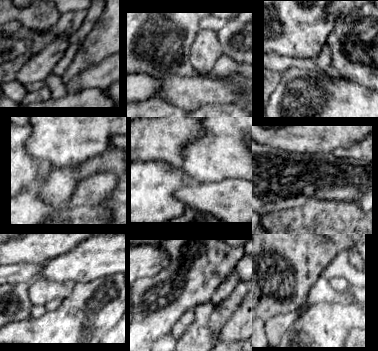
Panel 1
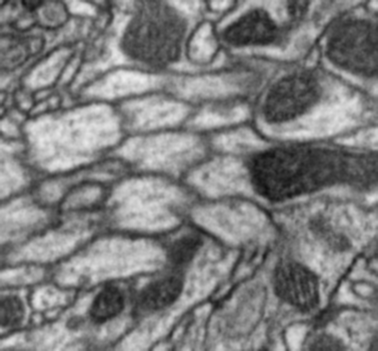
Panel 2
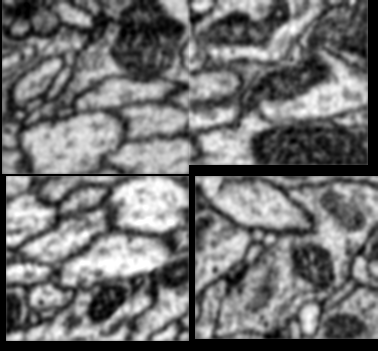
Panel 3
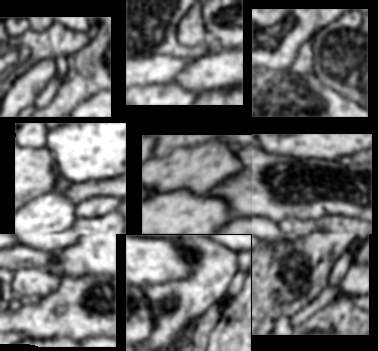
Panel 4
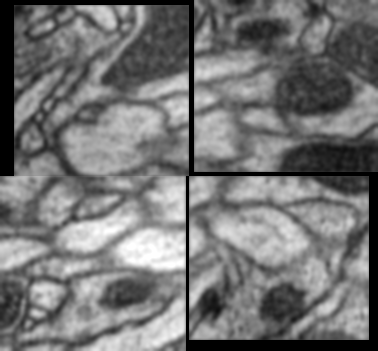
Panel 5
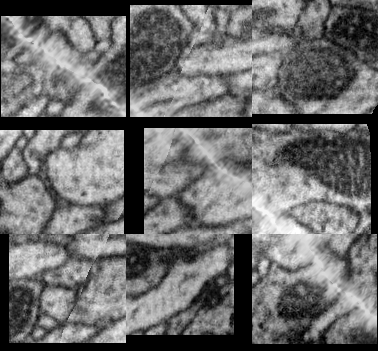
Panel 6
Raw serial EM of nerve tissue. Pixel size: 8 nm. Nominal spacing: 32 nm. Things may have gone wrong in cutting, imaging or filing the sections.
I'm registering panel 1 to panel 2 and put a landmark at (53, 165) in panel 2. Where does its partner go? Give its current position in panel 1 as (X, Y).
(65, 154)

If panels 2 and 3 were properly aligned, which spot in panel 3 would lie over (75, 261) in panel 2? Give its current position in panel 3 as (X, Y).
(72, 261)

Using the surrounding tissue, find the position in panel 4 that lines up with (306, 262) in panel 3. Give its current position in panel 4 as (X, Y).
(287, 267)

